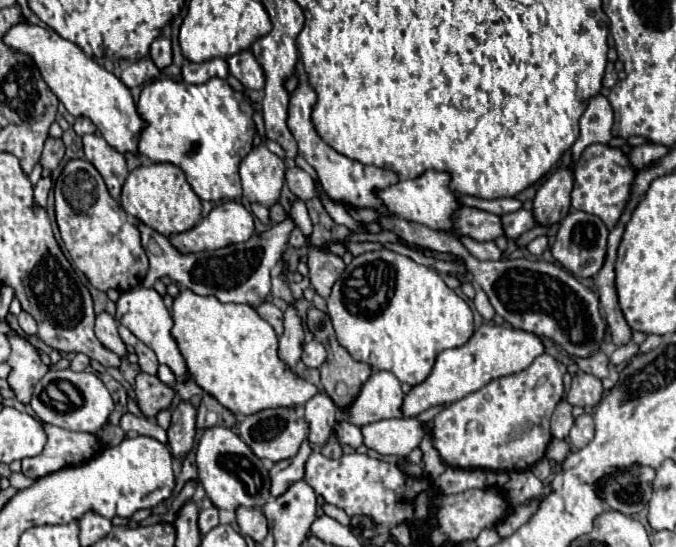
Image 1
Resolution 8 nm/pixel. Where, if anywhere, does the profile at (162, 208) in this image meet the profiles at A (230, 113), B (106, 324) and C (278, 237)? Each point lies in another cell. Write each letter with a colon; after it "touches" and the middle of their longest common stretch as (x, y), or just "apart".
A: touches (184, 174)
B: apart
C: touches (152, 228)

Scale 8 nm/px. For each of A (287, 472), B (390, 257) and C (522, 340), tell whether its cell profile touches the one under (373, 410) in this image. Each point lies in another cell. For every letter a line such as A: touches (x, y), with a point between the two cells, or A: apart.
A: apart
B: touches (390, 372)
C: touches (401, 404)

